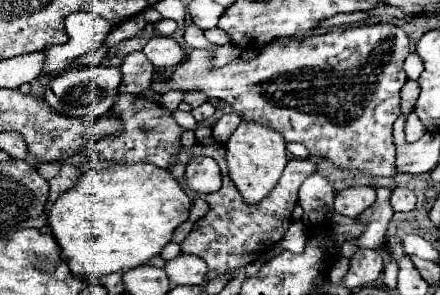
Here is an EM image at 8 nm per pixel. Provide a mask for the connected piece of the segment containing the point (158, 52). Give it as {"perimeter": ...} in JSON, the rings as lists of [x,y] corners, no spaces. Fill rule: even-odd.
{"perimeter":[[[154,37],[146,43],[144,55],[156,67],[174,67],[186,59],[184,49],[178,45],[174,37]]]}

